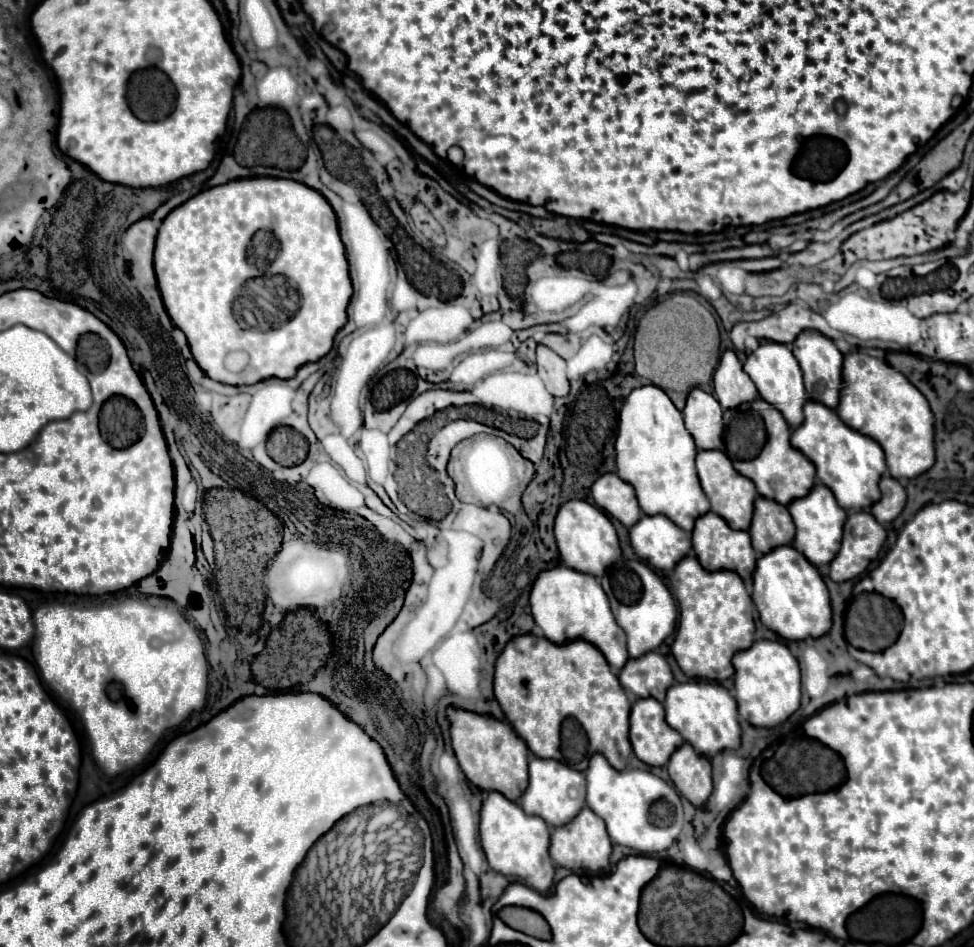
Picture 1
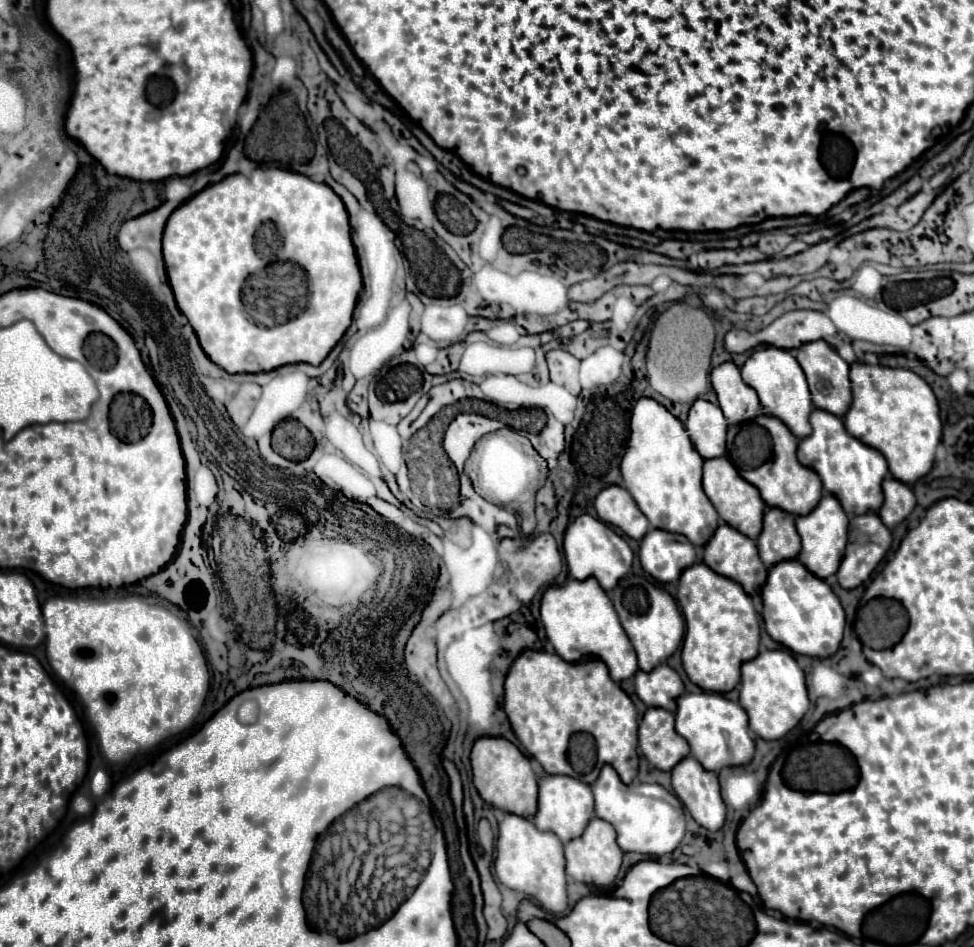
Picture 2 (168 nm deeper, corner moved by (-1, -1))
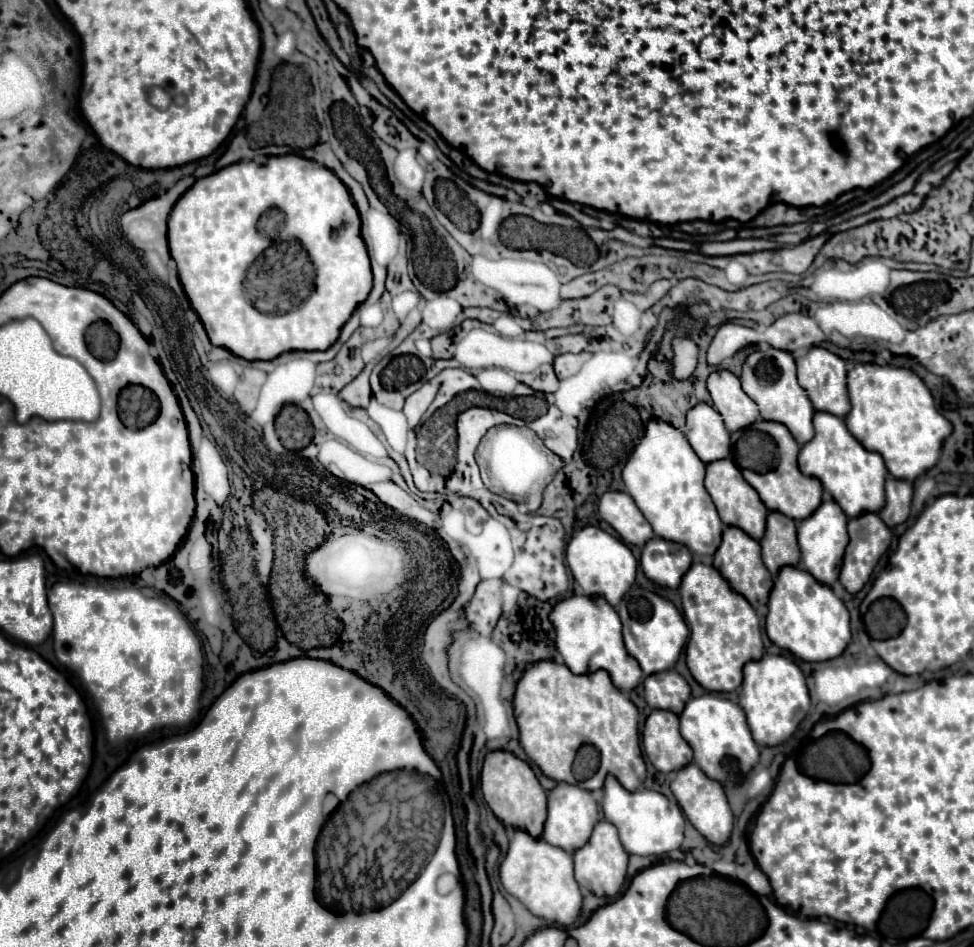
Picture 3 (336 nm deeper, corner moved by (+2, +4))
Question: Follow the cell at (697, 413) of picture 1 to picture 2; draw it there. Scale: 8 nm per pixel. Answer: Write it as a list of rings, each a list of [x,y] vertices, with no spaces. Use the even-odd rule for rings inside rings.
[[[702,399],[694,401],[688,413],[686,431],[690,435],[694,449],[700,453],[702,459],[724,457],[726,429],[728,429],[728,421],[718,405]]]

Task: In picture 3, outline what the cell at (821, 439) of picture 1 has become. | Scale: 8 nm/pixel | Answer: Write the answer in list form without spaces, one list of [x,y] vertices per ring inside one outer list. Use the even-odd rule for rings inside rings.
[[[815,412],[813,416],[815,436],[801,446],[799,452],[799,468],[807,476],[815,476],[821,480],[823,488],[839,502],[841,510],[855,518],[865,512],[879,512],[885,506],[885,478],[887,468],[883,464],[881,454],[865,450],[845,428],[843,418],[833,416],[829,412]]]

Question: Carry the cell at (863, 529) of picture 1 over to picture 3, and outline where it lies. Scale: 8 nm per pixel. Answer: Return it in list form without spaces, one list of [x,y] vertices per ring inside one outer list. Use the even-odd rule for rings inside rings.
[[[861,514],[859,518],[849,520],[849,546],[841,566],[839,582],[847,588],[847,592],[859,592],[867,580],[881,554],[891,544],[891,530],[883,526],[883,520],[873,514]]]

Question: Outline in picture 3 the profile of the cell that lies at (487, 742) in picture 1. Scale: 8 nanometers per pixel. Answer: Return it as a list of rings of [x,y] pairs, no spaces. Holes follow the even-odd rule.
[[[493,750],[483,760],[481,792],[493,814],[511,828],[523,828],[531,836],[539,836],[547,818],[547,794],[535,778],[531,766],[507,750]]]

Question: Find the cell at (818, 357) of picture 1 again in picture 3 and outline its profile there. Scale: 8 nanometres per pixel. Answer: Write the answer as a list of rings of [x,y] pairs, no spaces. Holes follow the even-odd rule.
[[[811,348],[805,356],[797,358],[797,372],[799,372],[799,384],[807,390],[807,396],[815,410],[829,412],[835,416],[847,414],[851,404],[847,396],[847,368],[845,360],[841,360],[837,354],[825,350],[825,348]]]

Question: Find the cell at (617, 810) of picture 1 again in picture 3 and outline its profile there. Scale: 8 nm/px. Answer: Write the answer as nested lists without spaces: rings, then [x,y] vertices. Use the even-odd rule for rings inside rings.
[[[609,774],[603,784],[601,808],[603,808],[605,820],[617,828],[619,840],[629,854],[661,856],[665,852],[679,848],[679,844],[683,842],[685,816],[683,816],[679,804],[669,800],[661,792],[655,792],[655,790],[629,792],[617,782],[615,776]]]

